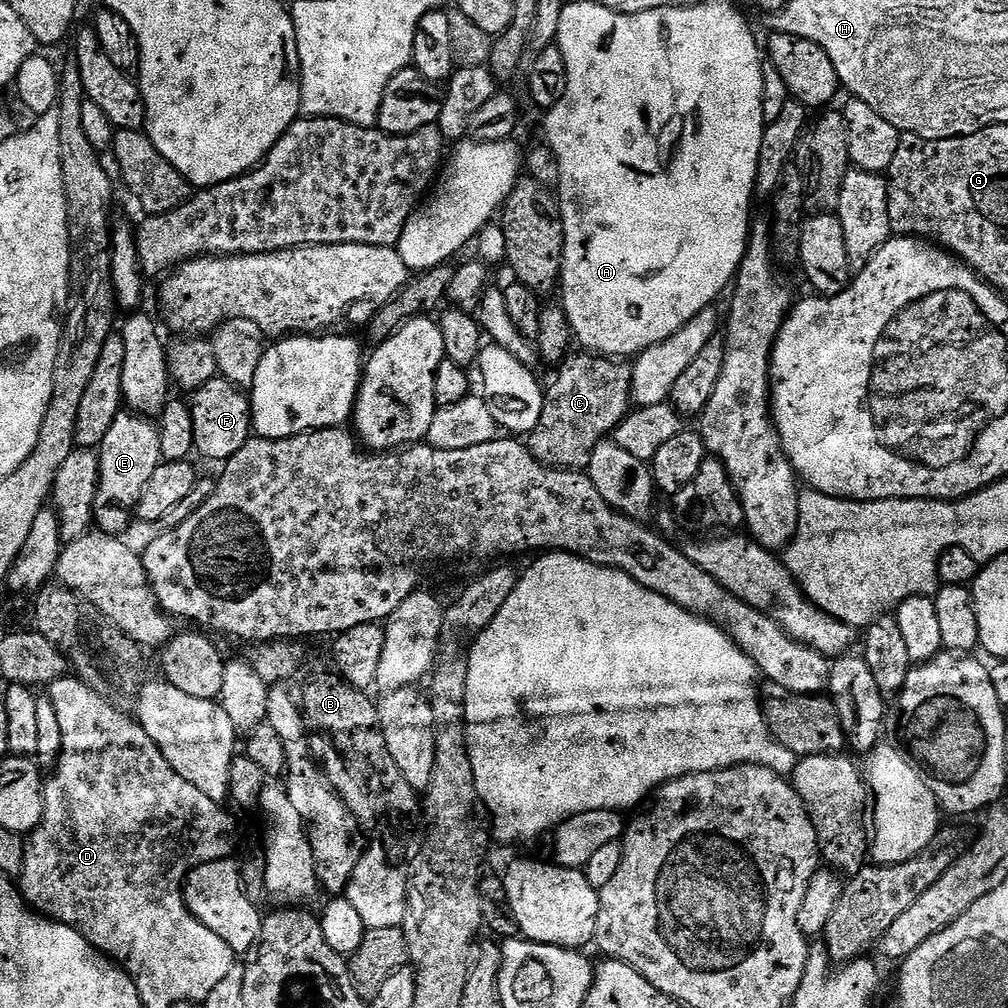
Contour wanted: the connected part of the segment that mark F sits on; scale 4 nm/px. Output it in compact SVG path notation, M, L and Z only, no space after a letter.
M219 378L206 382L206 386L191 393L190 407L194 418L197 457L205 456L208 460L226 462L234 454L238 454L238 450L242 450L248 440L253 439L251 399L230 382Z

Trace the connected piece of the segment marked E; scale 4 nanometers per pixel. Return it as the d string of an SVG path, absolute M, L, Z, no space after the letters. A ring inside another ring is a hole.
M121 410L118 418L114 418L114 426L110 426L106 438L102 438L98 455L100 457L100 477L98 478L98 494L94 498L92 518L99 531L119 537L124 534L120 532L126 531L128 523L134 520L134 513L140 504L142 494L146 490L146 486L150 486L150 478L154 478L154 470L158 470L158 466L162 462L160 458L160 429L151 419Z

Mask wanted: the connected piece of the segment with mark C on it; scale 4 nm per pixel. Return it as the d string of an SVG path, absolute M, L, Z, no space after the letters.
M603 354L591 355L569 355L559 365L556 381L549 388L547 385L543 393L540 417L526 443L534 458L547 468L584 472L600 441L615 433L633 407L632 364L617 362Z

